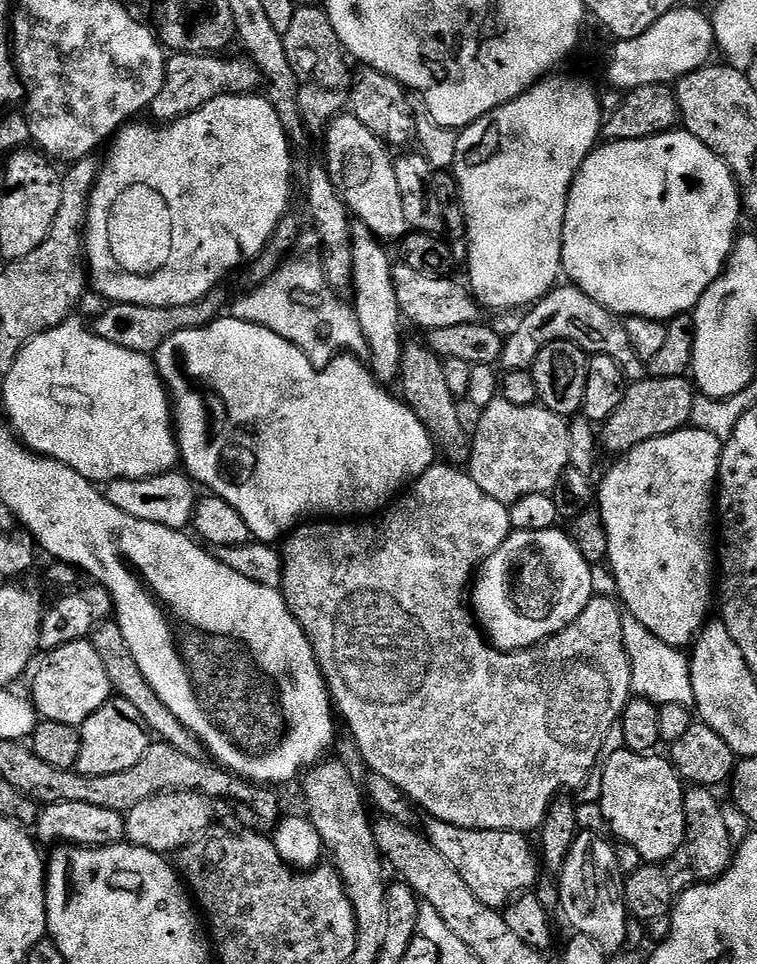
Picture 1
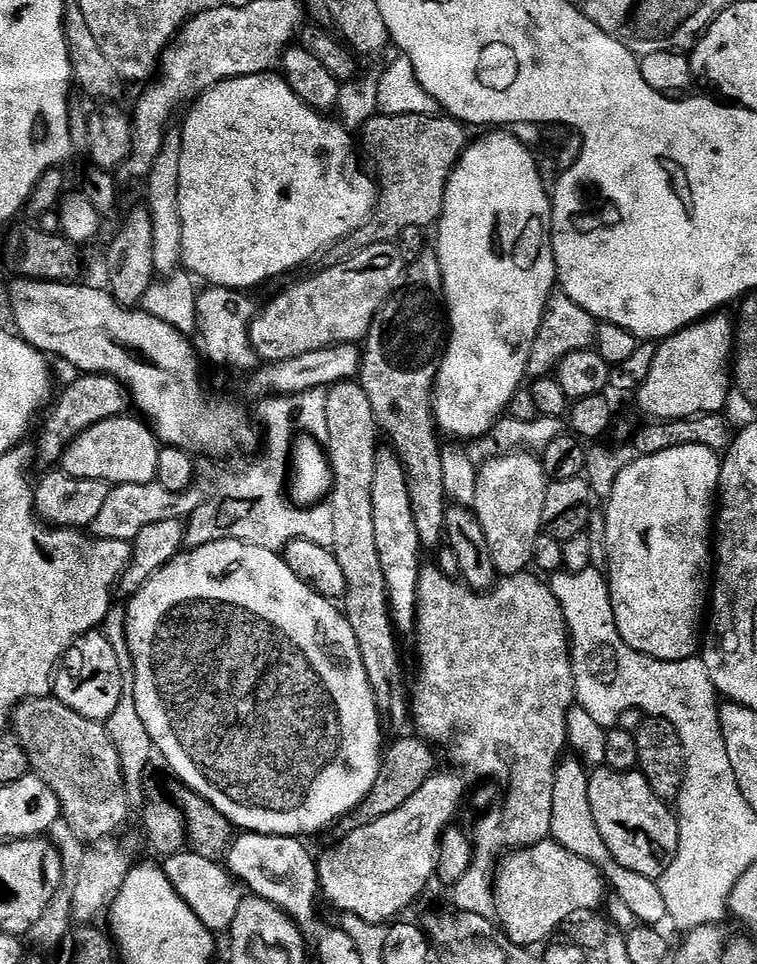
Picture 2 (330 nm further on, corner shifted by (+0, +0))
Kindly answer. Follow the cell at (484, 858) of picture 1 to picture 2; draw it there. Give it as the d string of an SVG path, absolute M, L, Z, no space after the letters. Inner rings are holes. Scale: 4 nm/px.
M549 838L540 844L532 844L528 848L515 849L501 859L496 869L496 920L502 931L514 943L525 946L536 946L543 940L553 939L555 933L570 914L578 910L599 909L606 899L606 881L599 869L586 858L578 858L578 854L570 854L561 844Z

